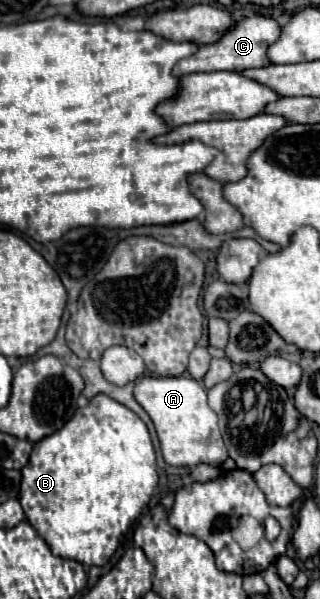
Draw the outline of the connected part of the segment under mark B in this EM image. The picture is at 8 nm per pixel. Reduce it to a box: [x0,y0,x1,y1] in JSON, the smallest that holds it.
[19,394,159,566]

